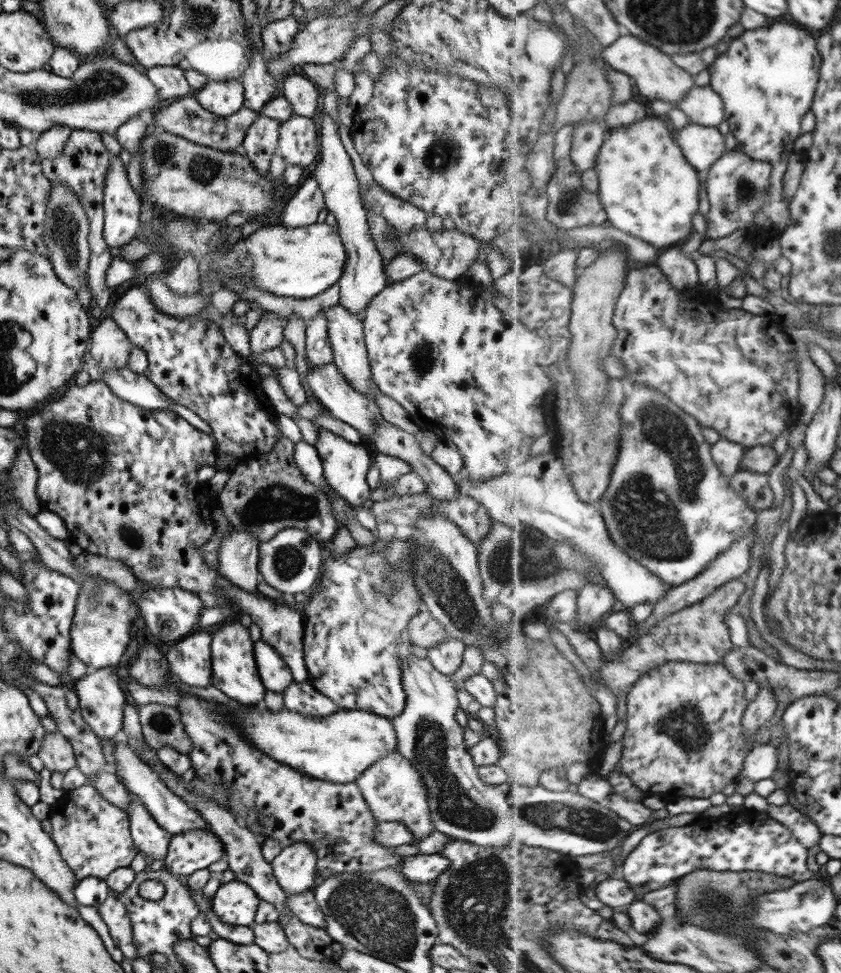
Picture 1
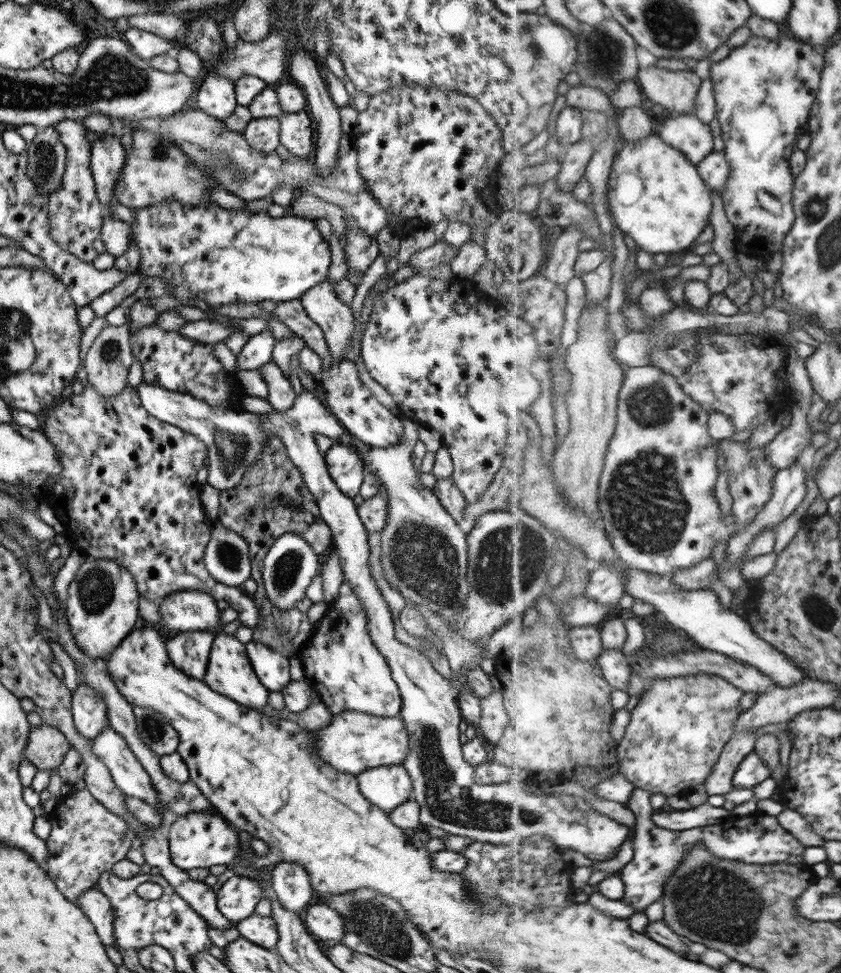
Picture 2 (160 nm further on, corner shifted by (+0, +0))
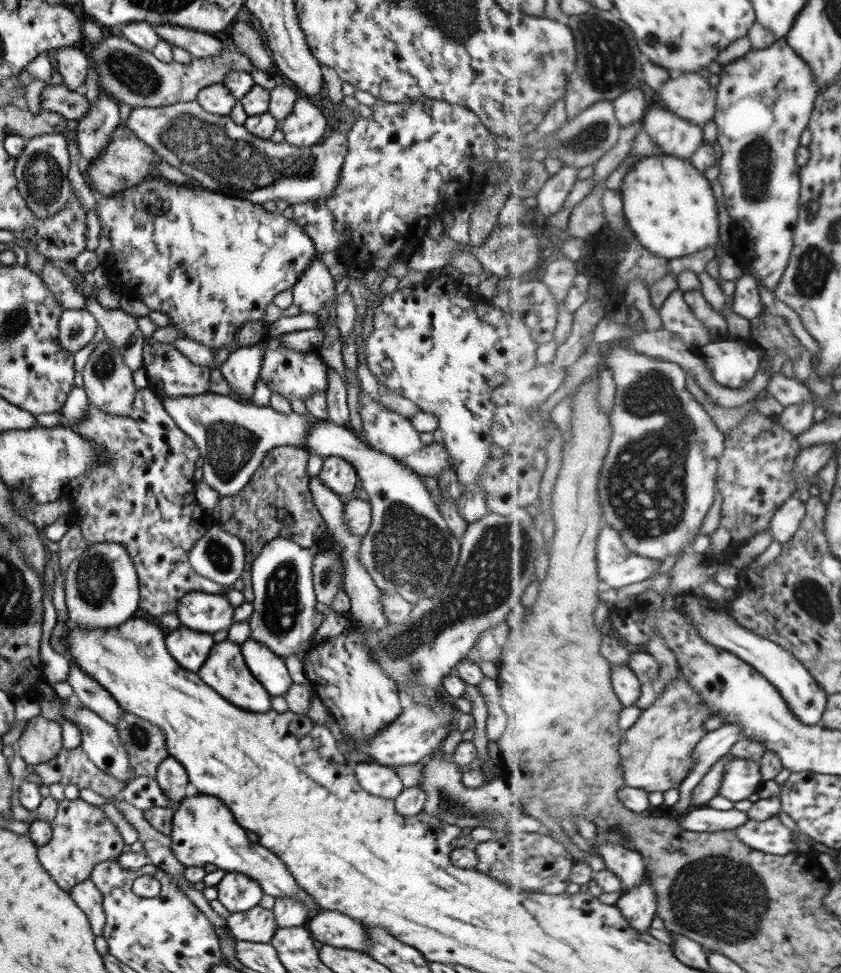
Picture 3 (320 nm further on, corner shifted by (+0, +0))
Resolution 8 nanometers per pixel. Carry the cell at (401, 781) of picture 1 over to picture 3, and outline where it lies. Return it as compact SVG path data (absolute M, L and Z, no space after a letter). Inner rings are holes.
M359 761L352 764L352 769L359 786L371 796L394 799L404 789L391 767Z

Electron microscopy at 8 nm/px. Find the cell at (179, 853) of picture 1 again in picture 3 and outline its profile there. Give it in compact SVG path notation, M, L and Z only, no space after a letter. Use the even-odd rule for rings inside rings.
M187 795L183 797L172 813L171 850L175 858L184 866L202 867L213 864L225 872L238 872L258 882L264 895L275 897L294 896L309 912L317 914L320 906L302 889L289 874L286 866L272 852L247 839L241 828L218 799L207 795Z

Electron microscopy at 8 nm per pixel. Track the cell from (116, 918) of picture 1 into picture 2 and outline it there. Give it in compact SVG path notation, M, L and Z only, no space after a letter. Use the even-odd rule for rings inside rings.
M91 886L82 892L76 904L94 926L101 945L113 946L116 949L113 939L112 908L107 897Z

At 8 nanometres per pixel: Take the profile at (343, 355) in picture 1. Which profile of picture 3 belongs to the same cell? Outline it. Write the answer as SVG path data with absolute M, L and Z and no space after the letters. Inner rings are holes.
M319 256L301 272L297 282L290 286L290 290L292 309L289 313L301 311L315 314L323 304L327 304L328 309L334 296L334 283Z

